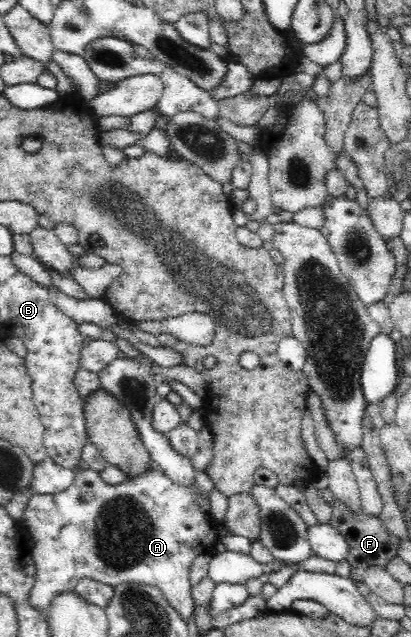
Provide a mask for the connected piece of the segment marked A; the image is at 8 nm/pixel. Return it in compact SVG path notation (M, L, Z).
M151 467L144 474L127 478L125 482L113 486L100 478L100 473L81 468L73 469L74 482L65 491L55 495L34 494L22 520L32 536L32 559L36 564L33 587L29 589L28 602L38 612L43 612L59 593L73 590L78 580L93 579L115 587L119 583L143 583L155 586L162 592L174 610L185 620L193 613L191 598L190 569L197 556L213 555L214 547L220 539L220 525L212 515L199 510L197 493L209 497L213 484L205 471L194 469L193 485L182 486L173 483L170 477L157 467Z

